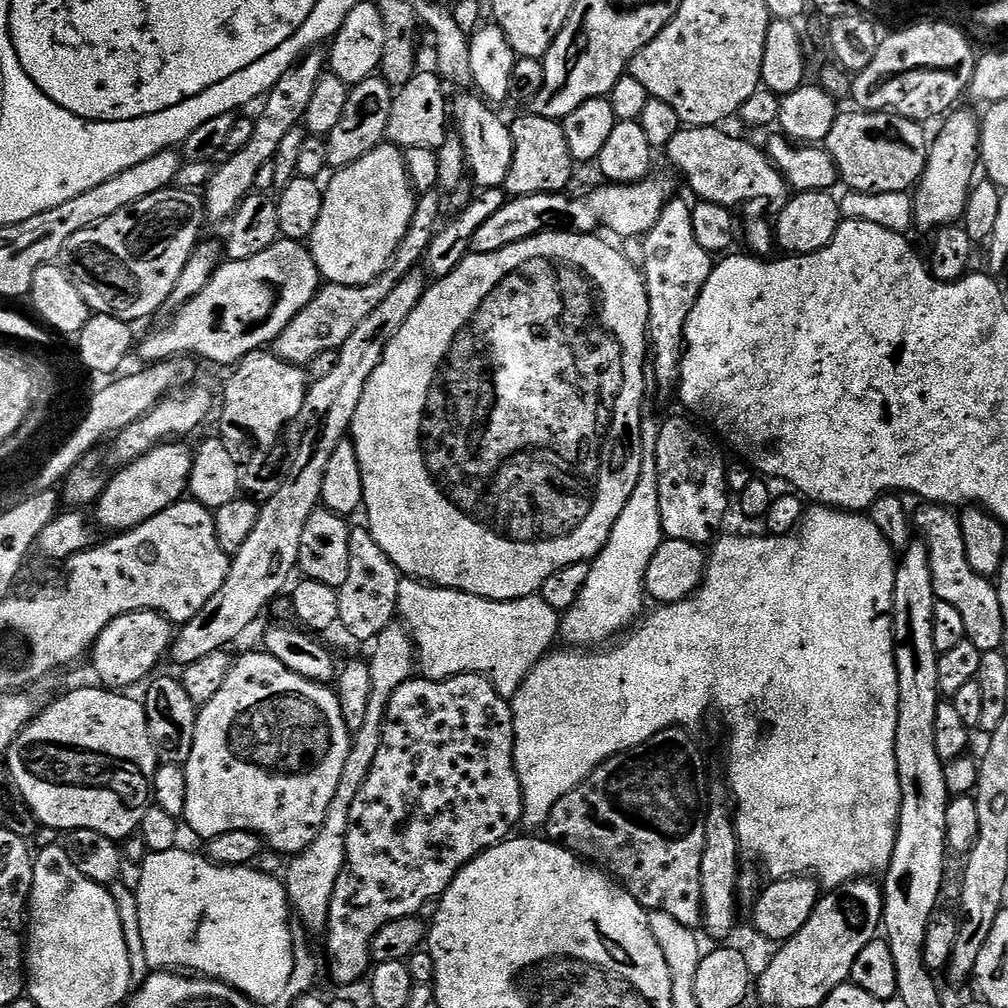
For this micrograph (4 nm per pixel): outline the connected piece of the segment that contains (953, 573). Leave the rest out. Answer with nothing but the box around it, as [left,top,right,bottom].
[914,502,1006,654]

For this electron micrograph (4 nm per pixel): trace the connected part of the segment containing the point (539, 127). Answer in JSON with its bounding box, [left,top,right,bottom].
[503,114,574,197]

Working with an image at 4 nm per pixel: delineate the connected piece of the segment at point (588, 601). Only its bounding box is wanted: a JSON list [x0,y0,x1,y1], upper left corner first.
[560,434,661,644]

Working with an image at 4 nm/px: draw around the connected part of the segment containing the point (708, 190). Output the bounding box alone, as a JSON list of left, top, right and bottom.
[666,126,790,210]

